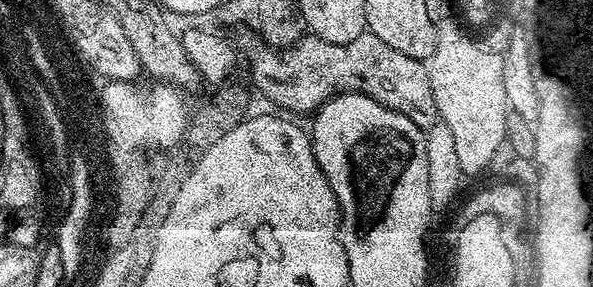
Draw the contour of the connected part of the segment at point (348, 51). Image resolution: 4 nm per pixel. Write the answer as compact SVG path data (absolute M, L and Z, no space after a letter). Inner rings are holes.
M369 30L347 44L324 42L324 38L309 34L281 50L265 42L258 44L250 56L250 72L255 86L278 107L275 109L313 114L325 100L342 92L359 92L388 106L388 110L404 114L404 118L412 118L423 130L439 123L429 67L421 60L408 58L408 54L400 54L400 50L392 50Z

